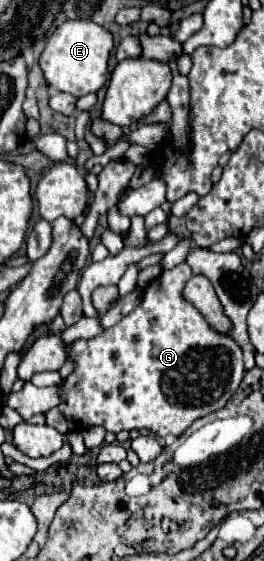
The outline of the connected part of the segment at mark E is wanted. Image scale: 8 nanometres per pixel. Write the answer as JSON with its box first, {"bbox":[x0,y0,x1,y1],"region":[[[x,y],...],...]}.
{"bbox":[40,20,112,98],"region":[[[66,20],[52,32],[40,56],[40,68],[48,86],[60,92],[68,92],[76,98],[90,92],[98,92],[106,84],[108,56],[112,46],[112,34],[104,30],[100,24],[88,20]]]}

